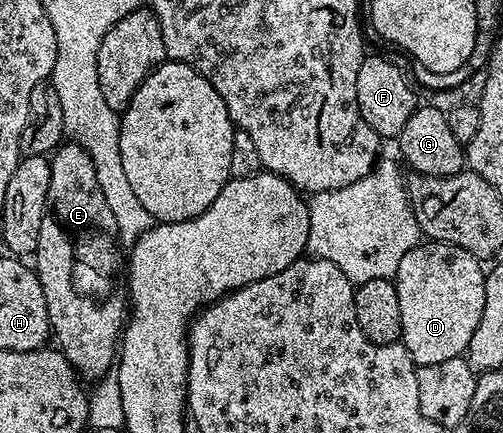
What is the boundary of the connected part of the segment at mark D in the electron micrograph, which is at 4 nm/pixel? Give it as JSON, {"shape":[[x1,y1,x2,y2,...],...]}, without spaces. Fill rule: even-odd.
{"shape":[[428,240,415,245,413,251,405,251,405,259,401,259,401,267,397,267,393,280,397,287,397,303,401,303,401,343,409,351,416,366,445,363,445,359,466,354,473,339,473,331,477,331,485,311,487,279,485,269,479,265,482,265,480,258,469,255,469,251,456,245,447,245,444,241]]}

